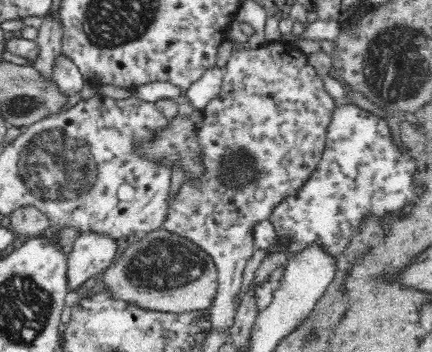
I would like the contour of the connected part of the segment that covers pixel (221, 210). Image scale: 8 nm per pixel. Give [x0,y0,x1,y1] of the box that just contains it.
[161,41,337,331]

